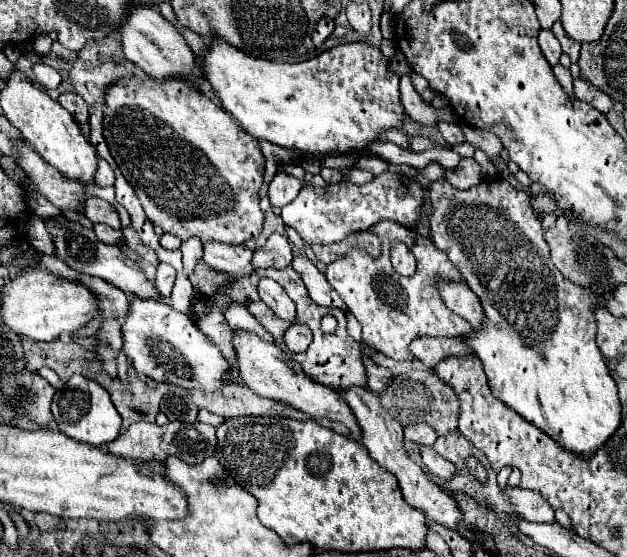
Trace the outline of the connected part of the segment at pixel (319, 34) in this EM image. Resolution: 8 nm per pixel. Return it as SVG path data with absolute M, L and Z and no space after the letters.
M321 18L321 22L317 22L315 32L313 32L313 44L319 48L331 36L333 28L335 28L335 24L331 18Z

